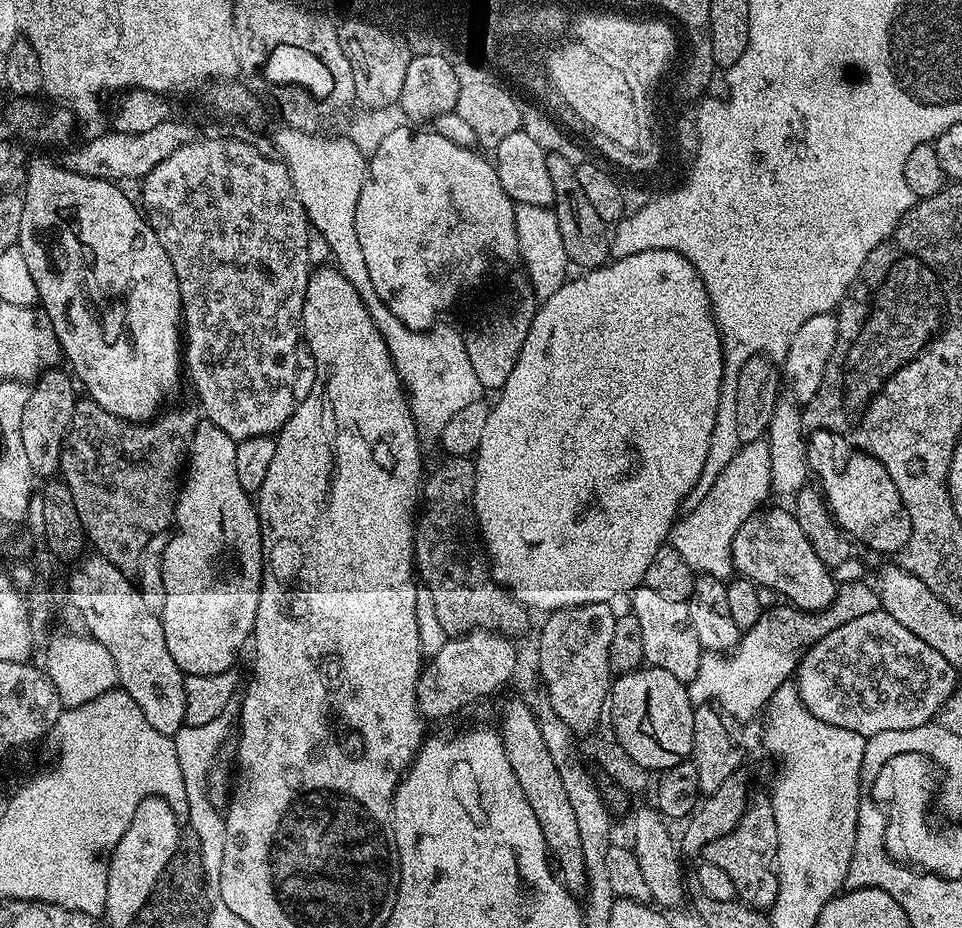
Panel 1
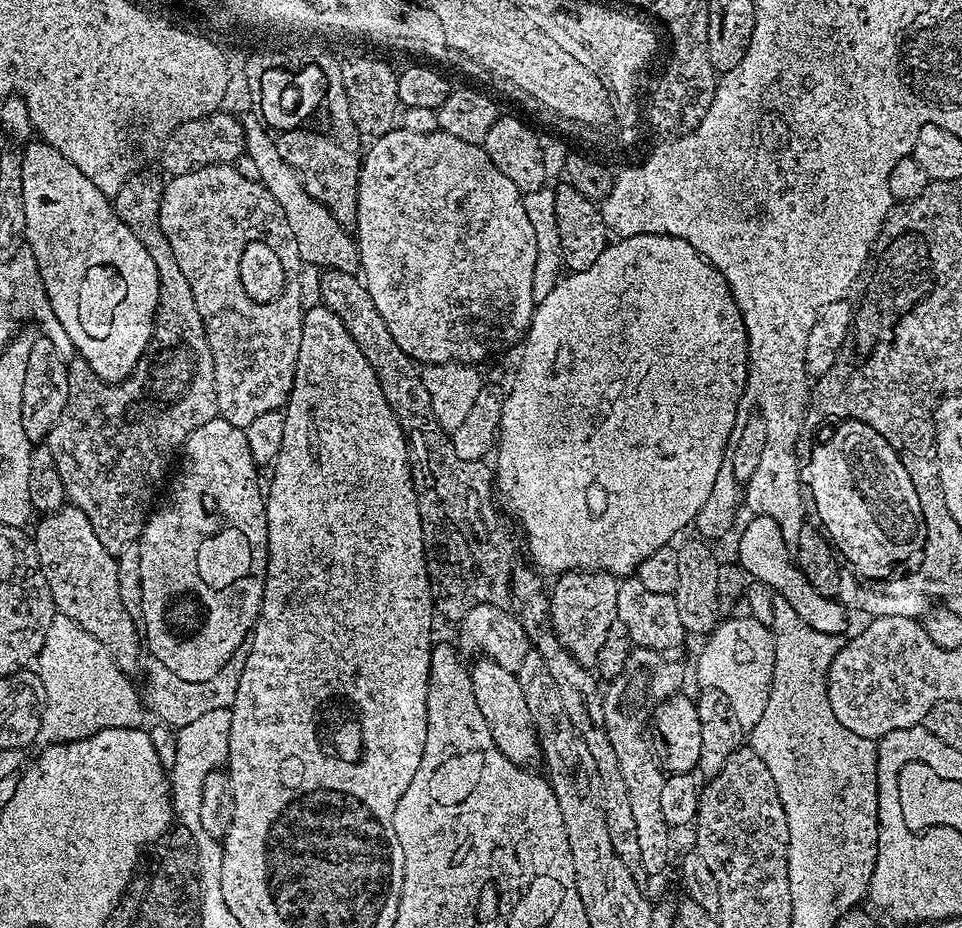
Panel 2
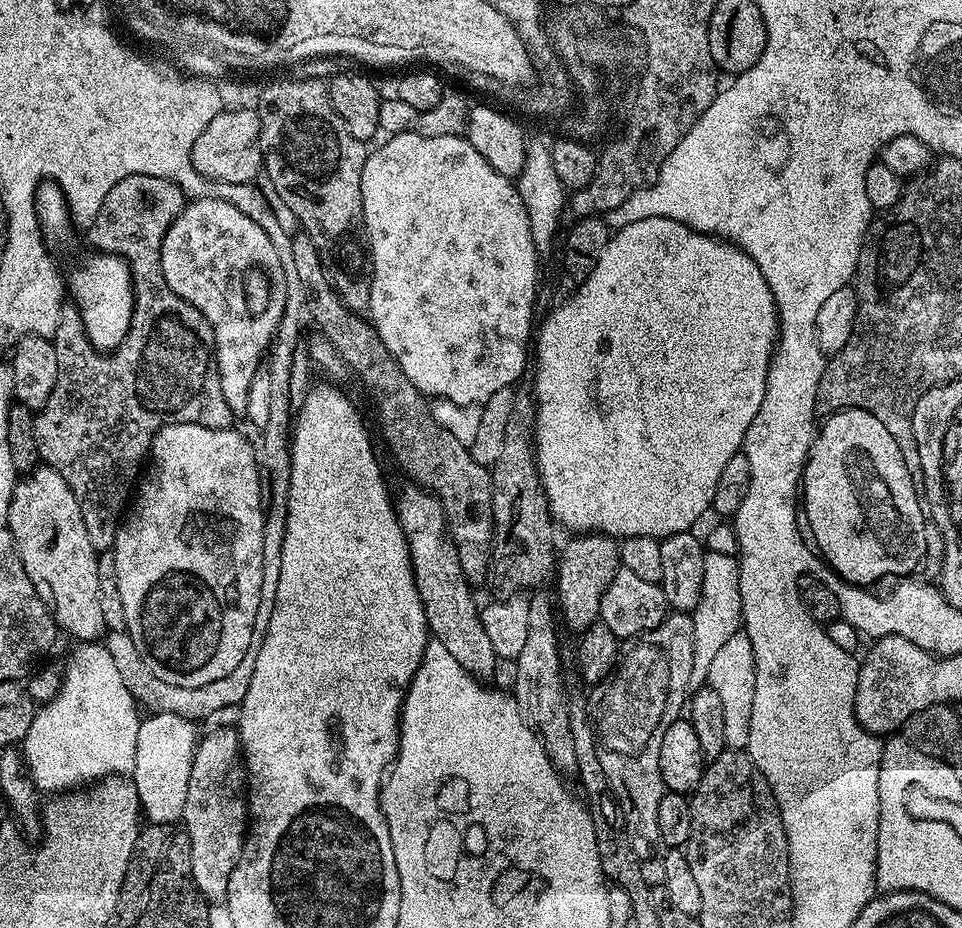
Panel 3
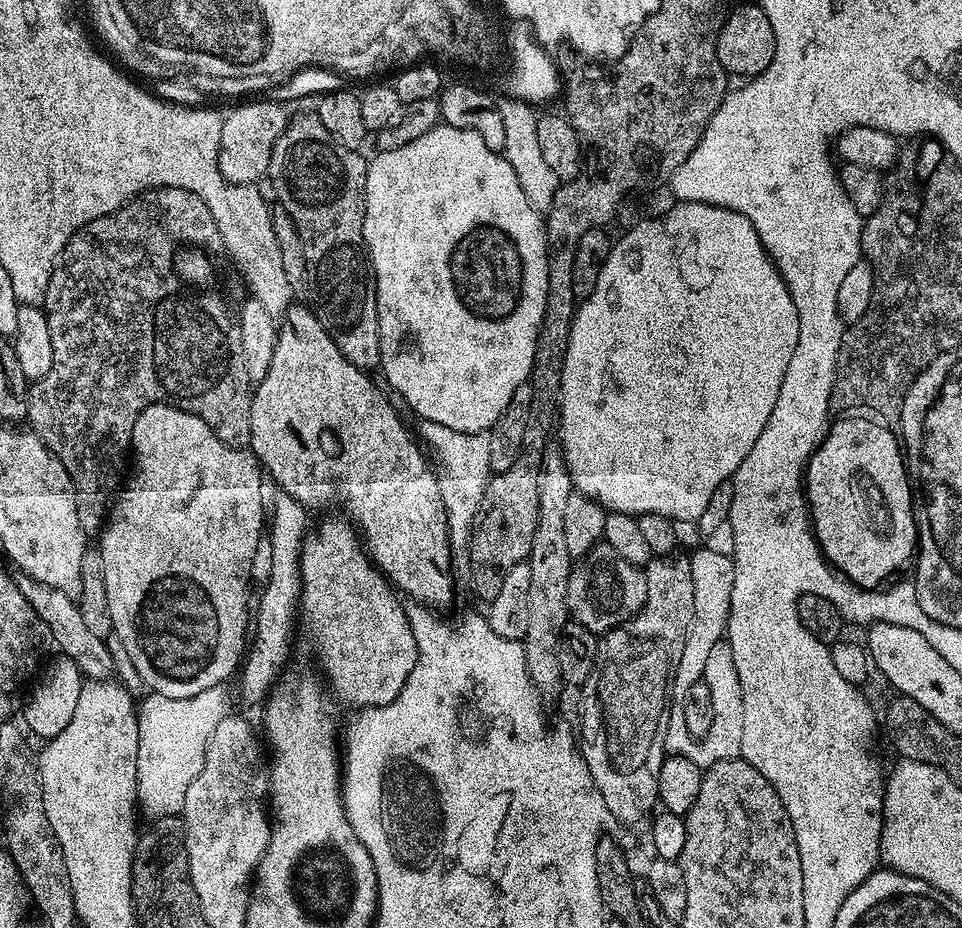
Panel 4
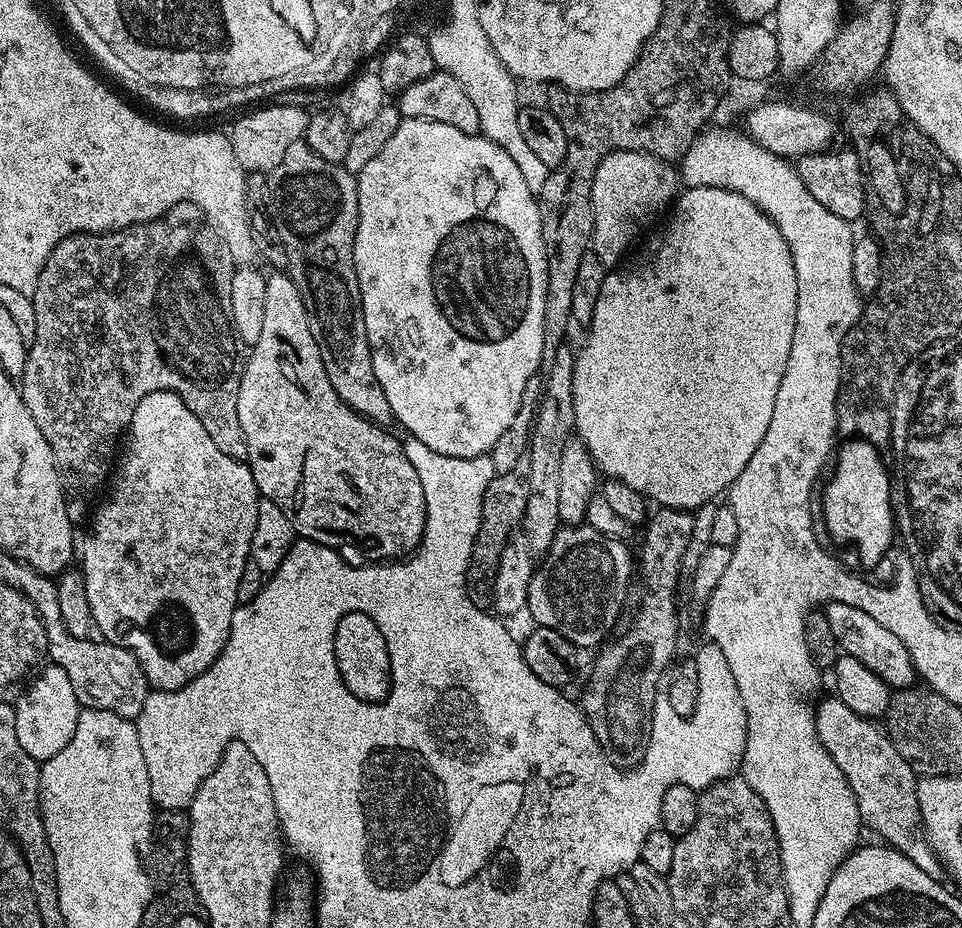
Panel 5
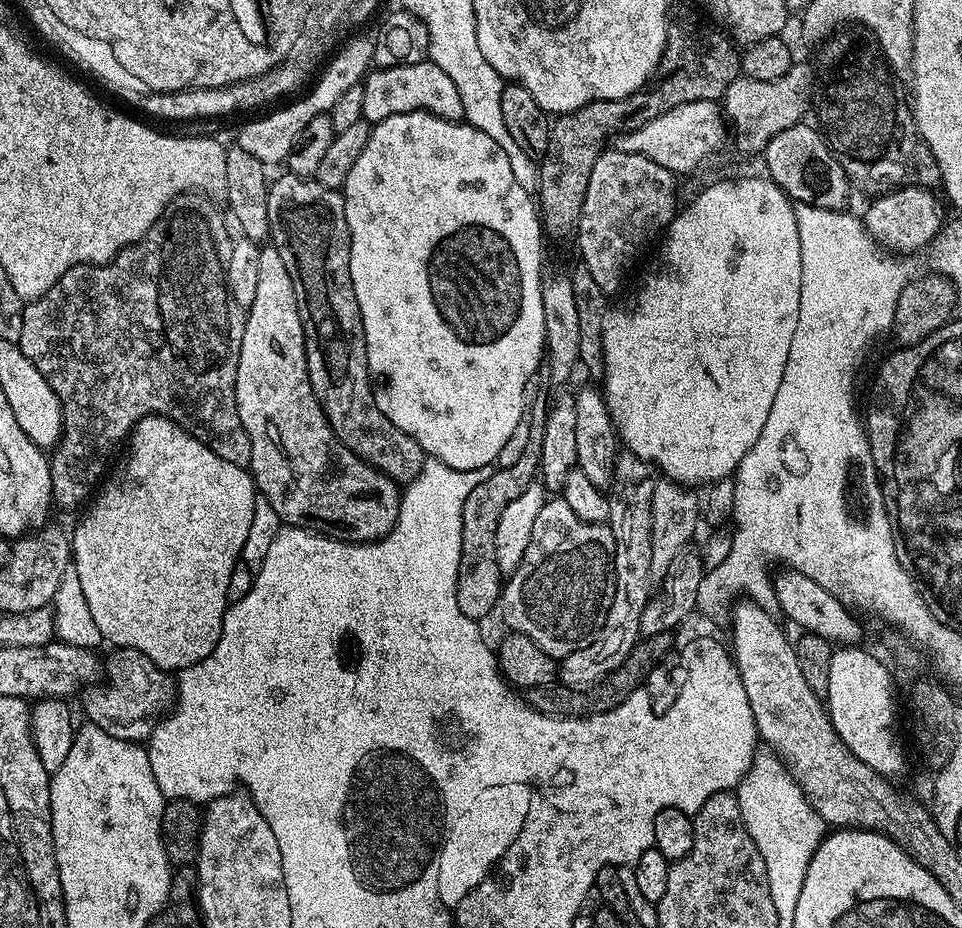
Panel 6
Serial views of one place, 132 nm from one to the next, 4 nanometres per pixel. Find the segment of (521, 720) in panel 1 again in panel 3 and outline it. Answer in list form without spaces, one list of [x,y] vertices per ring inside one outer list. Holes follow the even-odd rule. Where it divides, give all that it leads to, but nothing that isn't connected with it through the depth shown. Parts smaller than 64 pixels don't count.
[[[411,486],[405,490],[401,496],[395,497],[396,515],[400,518],[400,525],[404,531],[404,536],[408,540],[408,553],[412,559],[412,573],[416,579],[416,589],[420,595],[420,600],[424,604],[424,613],[428,623],[429,633],[435,639],[450,650],[450,655],[454,657],[454,662],[462,666],[472,676],[481,681],[491,681],[491,676],[496,672],[498,657],[494,650],[494,642],[489,628],[482,626],[480,608],[476,600],[472,597],[473,585],[464,577],[464,571],[460,565],[460,559],[456,553],[456,548],[452,544],[452,539],[448,537],[448,526],[444,522],[444,511],[437,502],[435,496],[430,492],[425,492],[419,486]]]

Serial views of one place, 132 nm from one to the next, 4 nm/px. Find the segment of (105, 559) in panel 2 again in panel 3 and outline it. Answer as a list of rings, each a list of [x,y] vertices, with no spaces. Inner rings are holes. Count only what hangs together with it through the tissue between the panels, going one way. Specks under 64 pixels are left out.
[[[37,466],[23,478],[17,479],[6,527],[11,530],[12,537],[16,540],[16,553],[20,555],[30,582],[34,582],[38,594],[51,608],[57,625],[63,631],[65,628],[73,636],[73,641],[99,641],[106,632],[100,601],[100,556],[90,542],[90,534],[86,534],[86,522],[82,522],[78,498],[74,498],[74,490],[70,490],[66,478],[62,478],[58,470]]]

